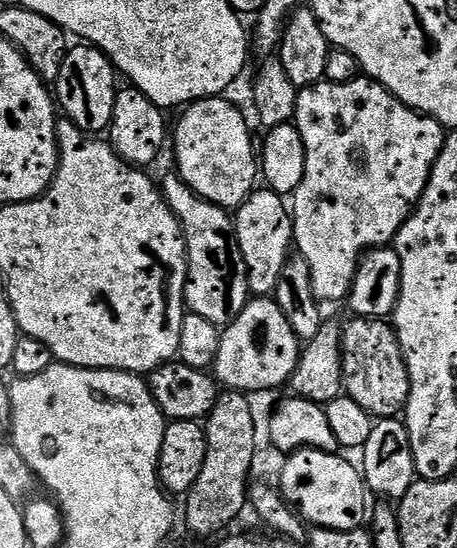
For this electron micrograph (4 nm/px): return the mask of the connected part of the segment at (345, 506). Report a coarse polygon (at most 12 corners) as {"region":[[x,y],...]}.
{"region":[[289,454],[280,492],[304,522],[352,531],[368,517],[359,466]]}

